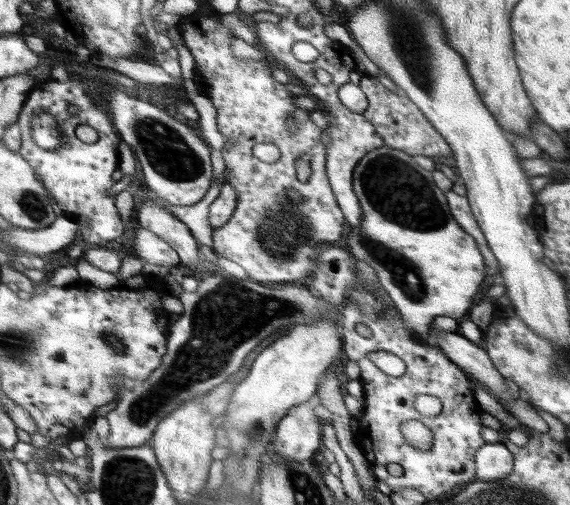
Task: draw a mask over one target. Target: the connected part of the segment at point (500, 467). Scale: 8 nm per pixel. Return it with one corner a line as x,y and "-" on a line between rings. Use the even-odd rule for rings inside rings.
503,442
486,443
476,451
474,466
476,481
492,482
508,477
514,467
514,458

